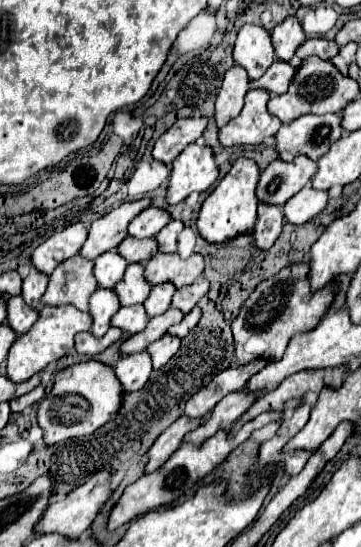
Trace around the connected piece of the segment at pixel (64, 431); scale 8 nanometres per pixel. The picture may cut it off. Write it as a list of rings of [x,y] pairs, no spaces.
[[[83,361],[71,365],[55,375],[55,383],[51,393],[39,403],[37,409],[37,423],[43,429],[45,445],[55,445],[65,439],[93,435],[101,425],[105,425],[113,415],[117,415],[121,407],[121,385],[113,375],[113,369],[97,363],[97,361]]]

